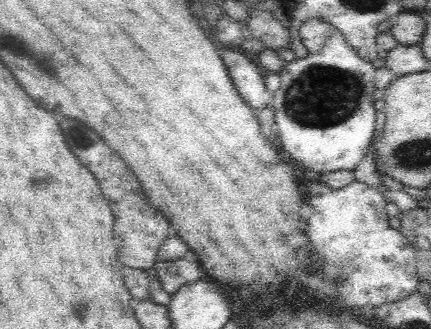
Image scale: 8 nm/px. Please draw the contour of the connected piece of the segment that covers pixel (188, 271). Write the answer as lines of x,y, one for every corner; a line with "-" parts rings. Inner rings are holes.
178,258
174,260
157,260
152,268
163,288
170,294
182,286
204,280
206,271
198,260

